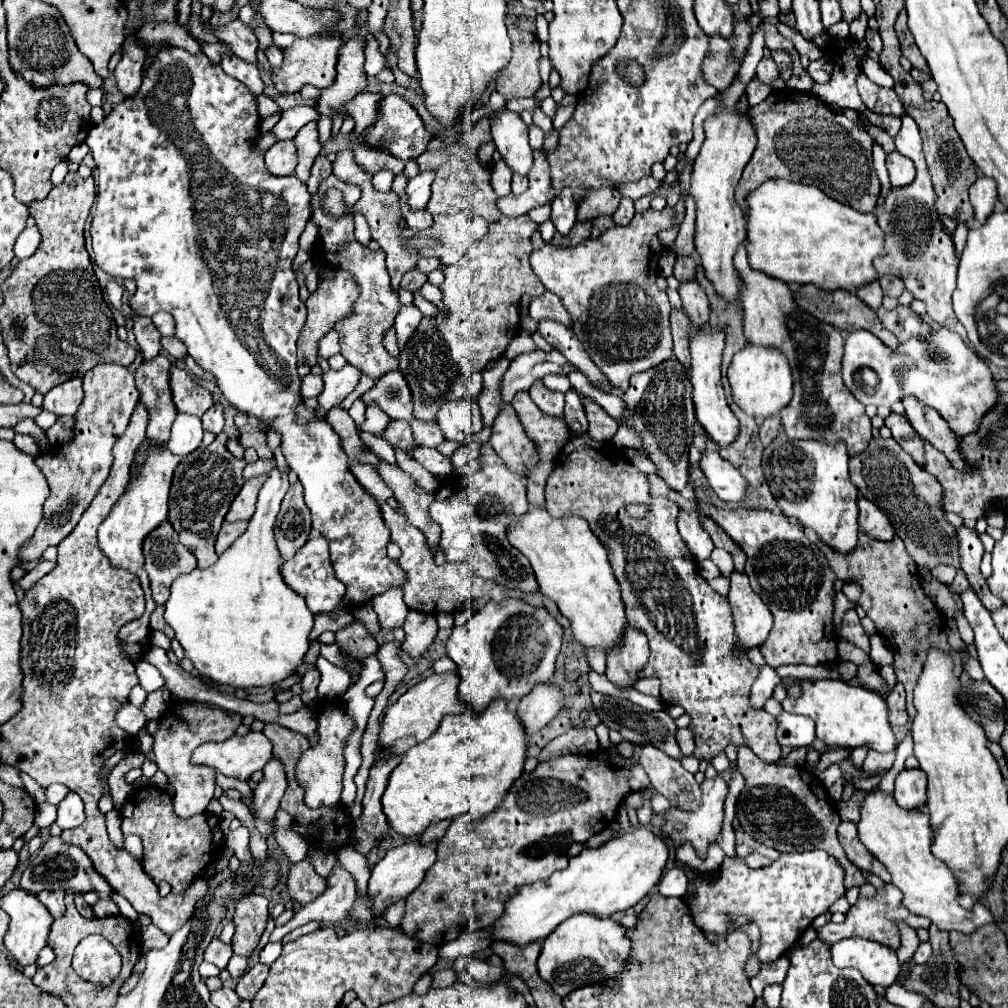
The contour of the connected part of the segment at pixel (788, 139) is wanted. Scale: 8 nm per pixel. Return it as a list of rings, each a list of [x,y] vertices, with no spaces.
[[[780,89],[772,91],[760,105],[750,107],[758,145],[748,161],[742,179],[736,187],[736,201],[748,215],[744,199],[750,191],[768,179],[788,179],[794,183],[814,185],[838,203],[844,203],[860,213],[872,213],[880,197],[880,181],[872,165],[872,137],[838,115],[822,99],[812,93]]]

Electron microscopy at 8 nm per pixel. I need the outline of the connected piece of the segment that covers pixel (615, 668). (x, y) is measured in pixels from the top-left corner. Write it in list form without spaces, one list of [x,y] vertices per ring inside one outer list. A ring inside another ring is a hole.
[[[626,627],[624,643],[606,657],[606,677],[620,689],[634,687],[638,673],[648,663],[648,641],[642,631]]]

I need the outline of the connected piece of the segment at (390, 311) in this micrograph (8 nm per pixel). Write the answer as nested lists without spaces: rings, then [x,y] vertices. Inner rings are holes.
[[[330,175],[328,179],[320,181],[318,193],[312,195],[314,205],[312,205],[312,219],[310,221],[314,221],[316,227],[318,227],[316,255],[320,259],[324,259],[324,263],[328,267],[348,271],[354,277],[354,281],[360,289],[360,295],[352,305],[352,313],[348,317],[344,317],[342,321],[338,321],[334,325],[334,331],[338,331],[338,335],[340,335],[340,353],[344,355],[344,359],[350,365],[360,367],[364,373],[368,373],[376,381],[378,375],[384,375],[392,369],[398,369],[398,359],[388,355],[388,351],[382,345],[382,339],[384,339],[384,333],[394,325],[394,317],[400,309],[400,301],[398,301],[398,293],[392,291],[392,287],[390,287],[390,275],[388,275],[388,269],[386,269],[386,263],[384,263],[384,251],[370,251],[368,247],[362,247],[356,241],[356,237],[354,237],[354,217],[352,215],[344,215],[342,219],[334,221],[334,219],[330,219],[330,215],[326,215],[320,209],[318,201],[322,199],[324,191],[330,189],[330,187],[340,189],[344,193],[344,199],[346,199],[348,205],[354,205],[360,199],[360,191],[358,191],[358,187],[342,183],[340,179]]]

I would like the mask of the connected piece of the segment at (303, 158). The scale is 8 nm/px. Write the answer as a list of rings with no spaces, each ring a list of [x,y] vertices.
[[[316,121],[306,123],[294,137],[296,149],[298,149],[298,167],[296,167],[296,177],[300,181],[306,183],[308,175],[310,175],[310,167],[314,163],[314,159],[318,157],[322,145],[318,141],[318,125]]]

